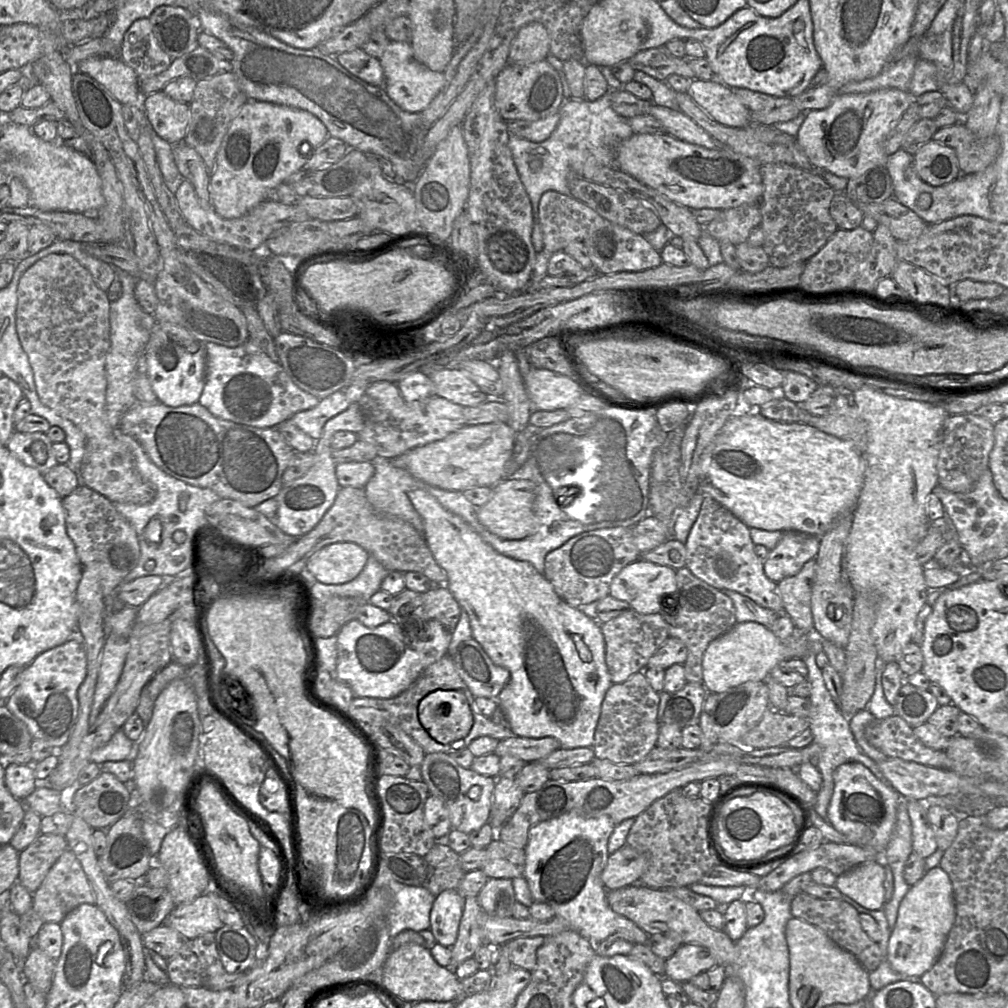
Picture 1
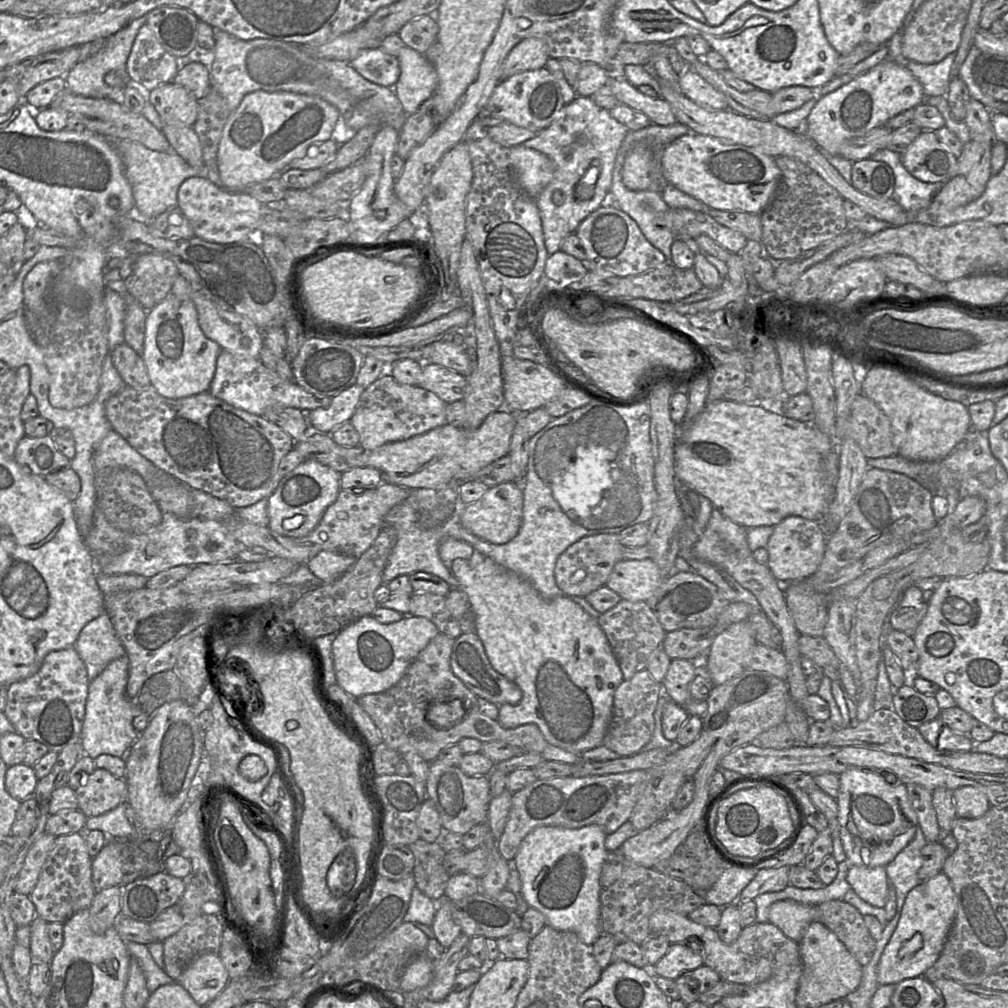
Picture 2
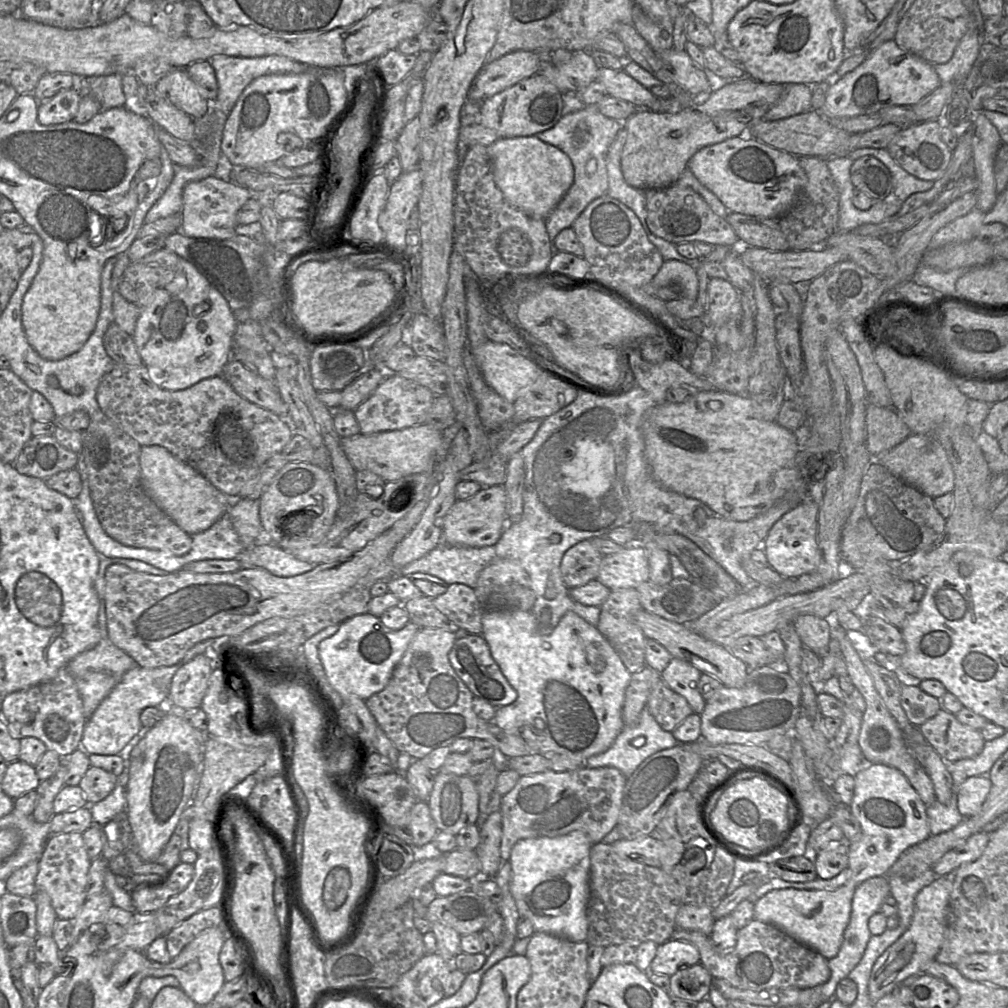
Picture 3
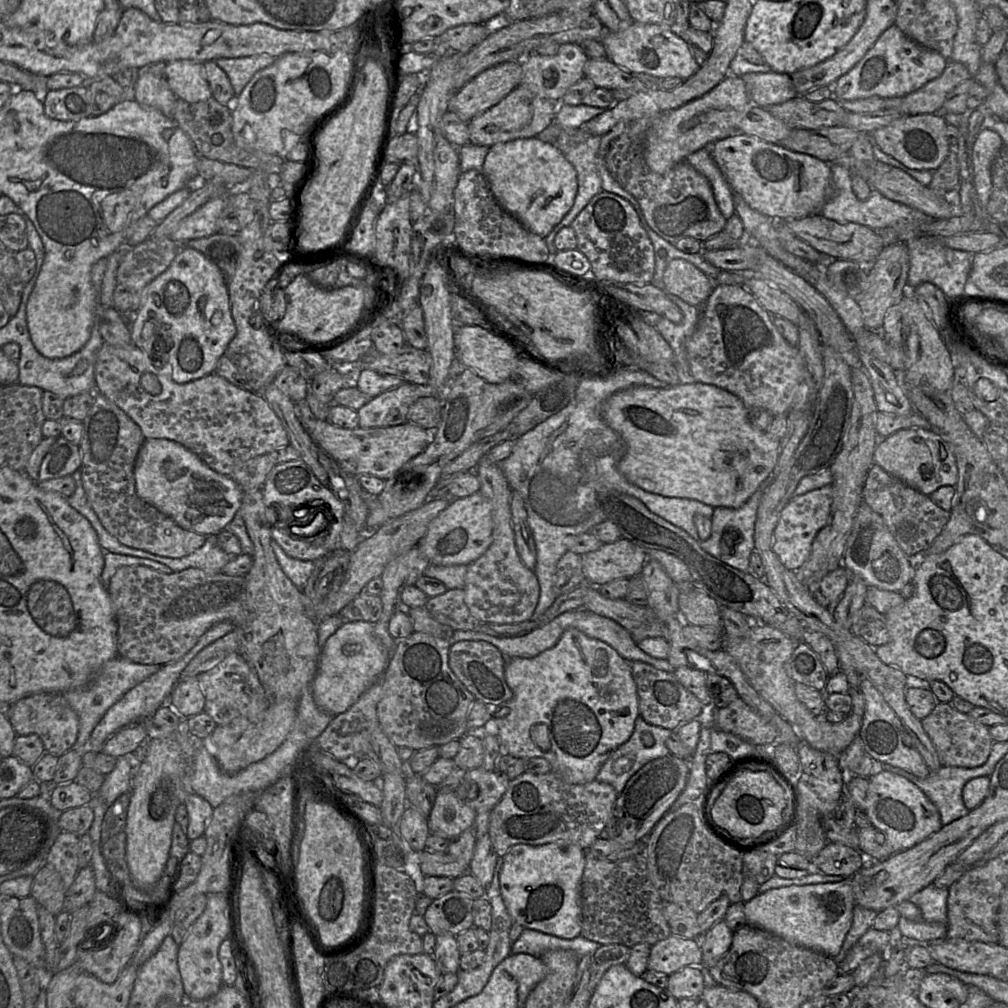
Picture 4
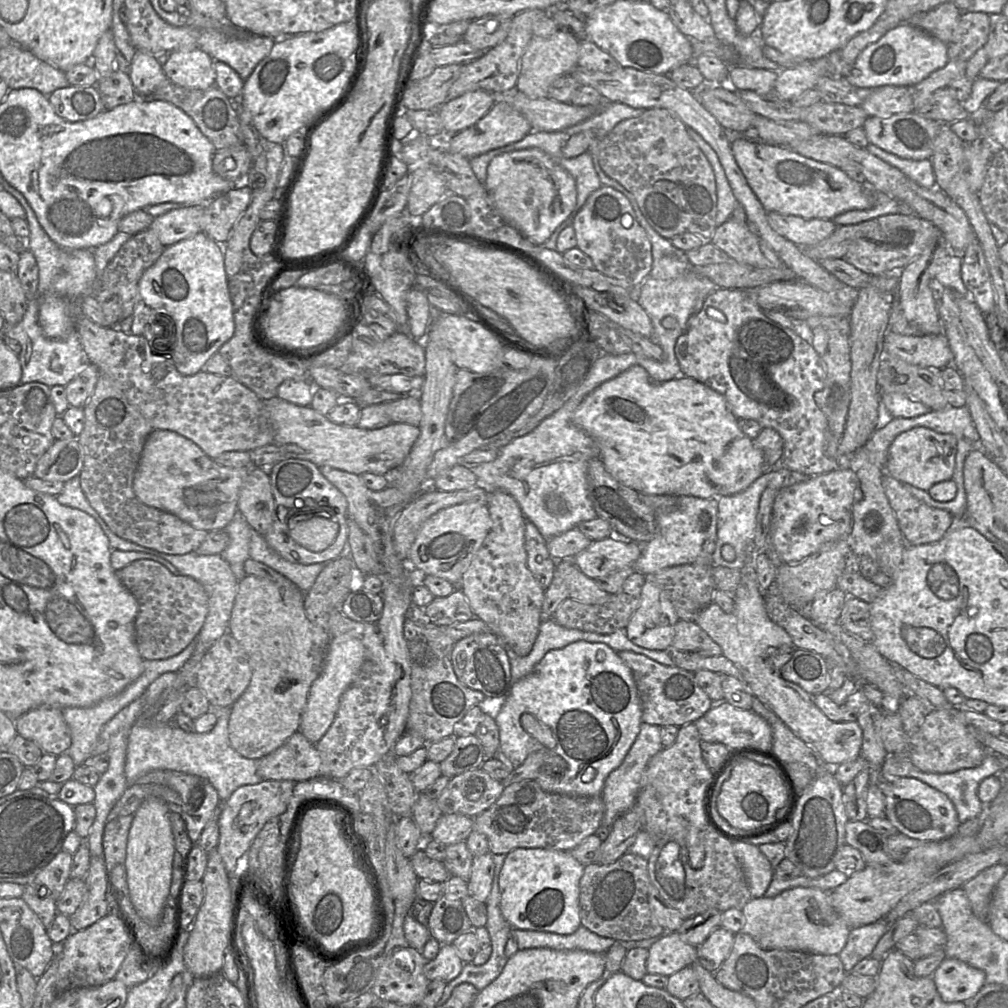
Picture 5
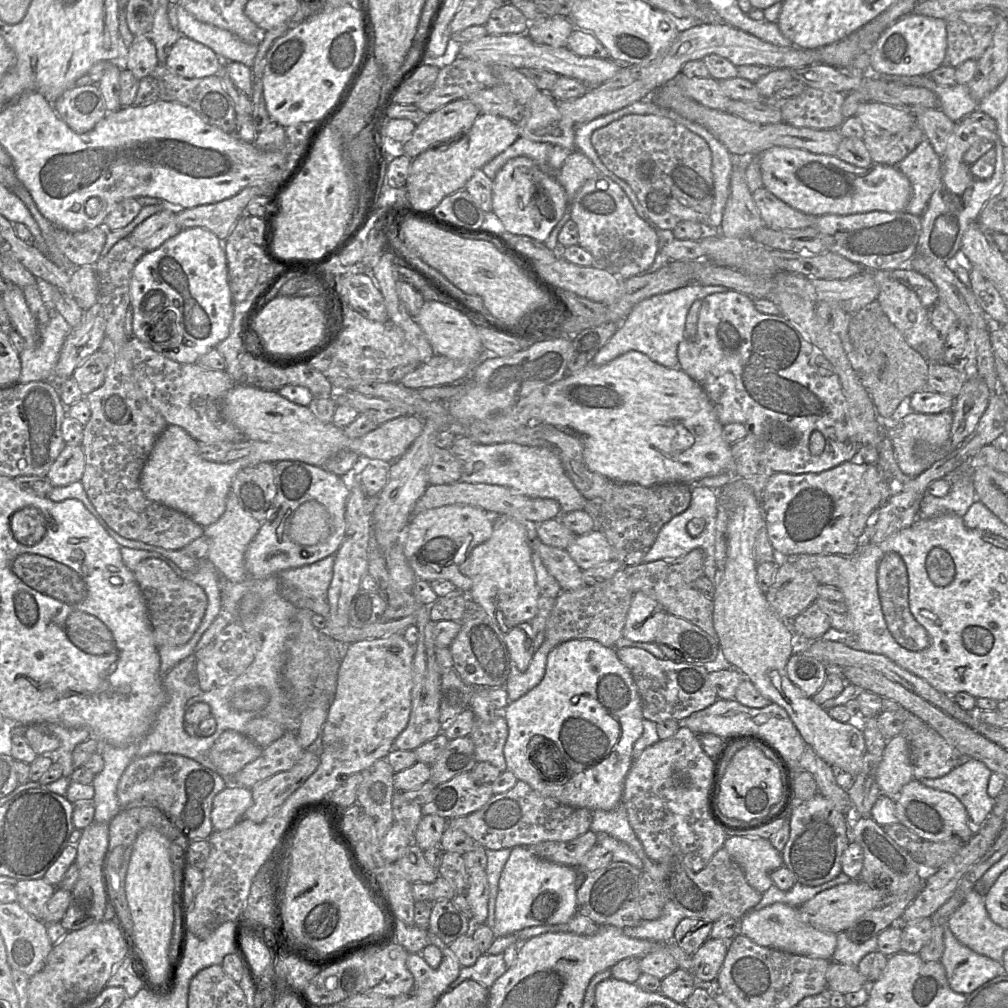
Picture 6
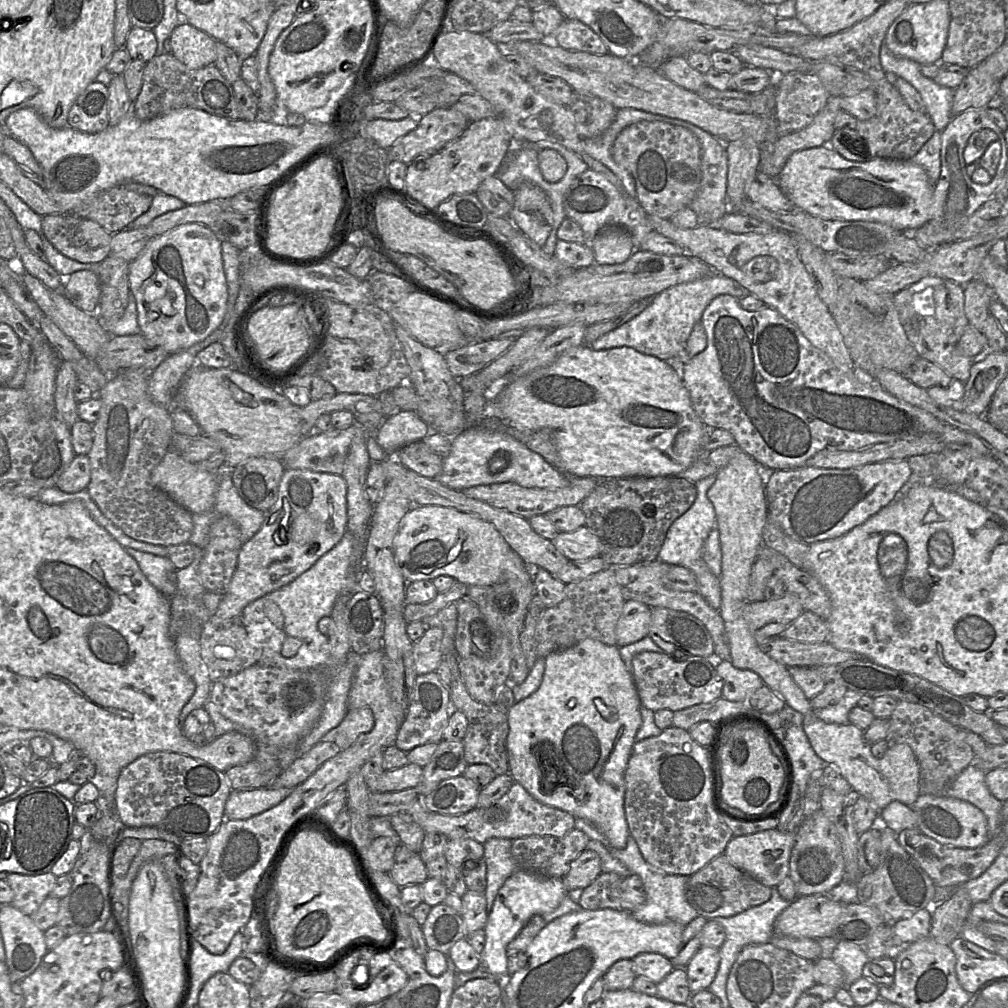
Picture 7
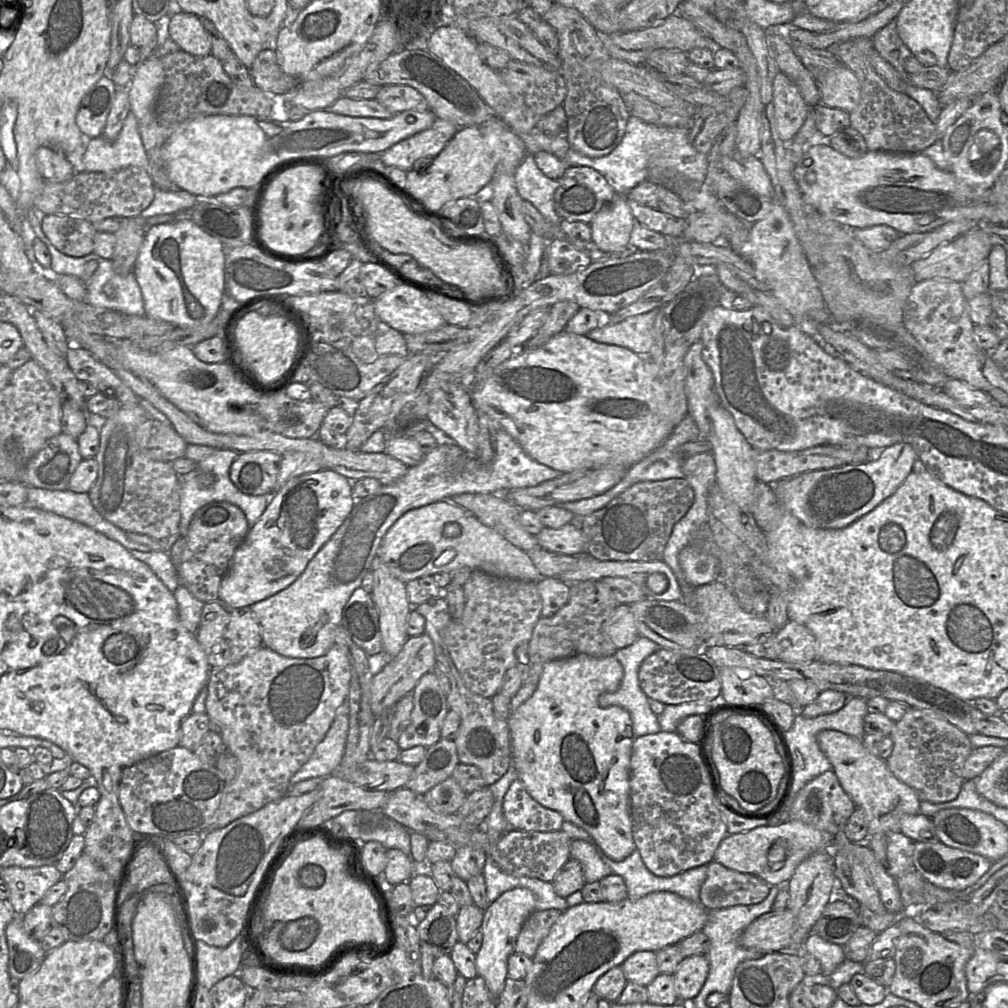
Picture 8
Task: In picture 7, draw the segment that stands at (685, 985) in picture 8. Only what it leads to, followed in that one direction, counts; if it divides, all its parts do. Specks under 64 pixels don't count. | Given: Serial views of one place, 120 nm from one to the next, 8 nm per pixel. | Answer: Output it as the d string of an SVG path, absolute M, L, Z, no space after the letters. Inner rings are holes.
M702 947L686 965L688 986L691 993L708 989L720 964L719 949Z

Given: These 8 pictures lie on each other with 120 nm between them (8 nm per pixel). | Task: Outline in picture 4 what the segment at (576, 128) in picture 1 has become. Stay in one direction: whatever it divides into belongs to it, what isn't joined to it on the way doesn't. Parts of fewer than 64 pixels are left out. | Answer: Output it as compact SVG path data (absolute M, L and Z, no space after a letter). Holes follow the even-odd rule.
M555 121L541 131L537 136L540 140L555 144L556 147L564 154L564 157L573 165L577 173L577 194L573 206L563 219L550 231L545 237L546 245L550 256L555 255L558 251L554 246L556 234L566 226L570 226L576 216L588 204L593 196L602 191L601 177L597 168L597 153L600 146L601 136L590 135L579 129L563 129Z

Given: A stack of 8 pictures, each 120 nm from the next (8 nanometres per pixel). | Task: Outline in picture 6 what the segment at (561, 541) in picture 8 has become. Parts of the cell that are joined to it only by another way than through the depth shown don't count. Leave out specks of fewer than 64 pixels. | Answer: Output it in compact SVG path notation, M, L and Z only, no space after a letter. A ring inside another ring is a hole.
M595 530L577 535L566 551L581 570L594 568L613 560L611 545L601 532Z

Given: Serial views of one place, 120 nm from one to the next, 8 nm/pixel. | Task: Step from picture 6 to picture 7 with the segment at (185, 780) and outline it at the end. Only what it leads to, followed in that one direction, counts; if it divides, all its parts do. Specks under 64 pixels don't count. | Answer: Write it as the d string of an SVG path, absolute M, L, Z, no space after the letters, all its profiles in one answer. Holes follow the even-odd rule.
M150 752L122 769L115 812L124 827L153 826L182 839L208 837L225 821L225 803L231 791L225 773L203 760L173 752Z

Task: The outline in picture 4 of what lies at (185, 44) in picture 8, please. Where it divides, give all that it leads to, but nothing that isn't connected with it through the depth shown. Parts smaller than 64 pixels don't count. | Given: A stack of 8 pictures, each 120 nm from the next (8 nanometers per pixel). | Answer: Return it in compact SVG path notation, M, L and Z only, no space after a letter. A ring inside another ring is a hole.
M193 60L168 62L162 79L177 98L186 102L196 103L212 97L202 62Z

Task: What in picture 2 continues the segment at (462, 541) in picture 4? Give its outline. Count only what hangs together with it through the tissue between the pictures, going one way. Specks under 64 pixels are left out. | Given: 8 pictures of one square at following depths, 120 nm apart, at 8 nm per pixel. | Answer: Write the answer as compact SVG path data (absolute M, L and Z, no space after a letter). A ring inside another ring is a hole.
M504 482L489 487L477 501L459 508L461 525L473 535L492 544L505 544L519 532L522 524L523 492L519 482Z

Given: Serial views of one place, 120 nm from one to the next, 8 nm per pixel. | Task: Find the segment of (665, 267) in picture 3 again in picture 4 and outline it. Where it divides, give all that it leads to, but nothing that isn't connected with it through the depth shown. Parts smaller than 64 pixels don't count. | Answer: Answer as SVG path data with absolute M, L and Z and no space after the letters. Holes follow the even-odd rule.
M683 259L668 263L663 282L668 293L696 307L706 303L715 285L701 270Z

